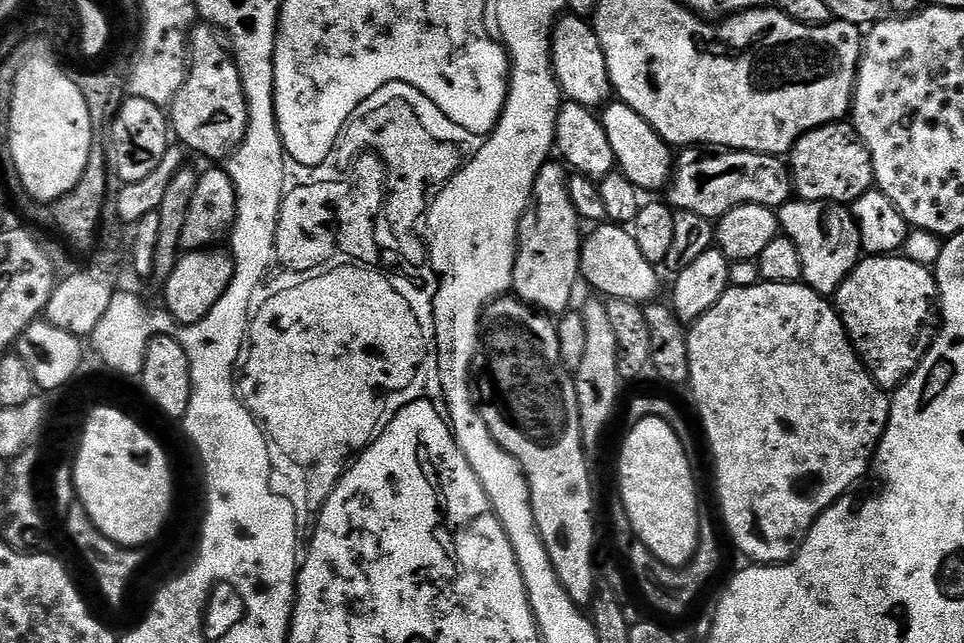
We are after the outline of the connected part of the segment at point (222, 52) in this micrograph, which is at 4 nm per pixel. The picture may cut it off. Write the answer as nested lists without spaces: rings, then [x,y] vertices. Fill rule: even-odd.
[[[207,22],[197,23],[190,33],[188,77],[170,105],[170,128],[175,139],[177,136],[189,153],[197,152],[208,162],[227,161],[244,140],[248,129],[248,107],[238,66],[225,41]]]

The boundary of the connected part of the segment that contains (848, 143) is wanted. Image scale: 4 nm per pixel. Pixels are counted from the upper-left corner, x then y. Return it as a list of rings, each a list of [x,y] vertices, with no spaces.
[[[848,122],[824,124],[813,132],[805,132],[791,150],[790,171],[795,195],[806,201],[848,206],[869,192],[874,184],[870,154],[856,129]]]

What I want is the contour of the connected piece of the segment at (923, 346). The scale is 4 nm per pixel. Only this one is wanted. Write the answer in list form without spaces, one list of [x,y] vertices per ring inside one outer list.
[[[903,254],[865,255],[836,289],[834,307],[856,355],[872,375],[872,381],[885,390],[895,390],[911,378],[938,331],[938,289],[933,269],[910,261]]]

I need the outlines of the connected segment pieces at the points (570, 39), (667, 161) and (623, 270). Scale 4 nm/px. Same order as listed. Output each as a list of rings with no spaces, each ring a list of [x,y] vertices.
[[[565,14],[557,20],[552,30],[552,73],[560,83],[561,93],[573,104],[596,110],[613,99],[610,74],[606,70],[598,34],[585,17]]]
[[[623,102],[609,103],[603,109],[602,123],[610,138],[619,171],[630,178],[641,193],[656,192],[659,188],[661,191],[672,177],[674,152],[669,144],[630,105]]]
[[[611,222],[593,228],[596,229],[589,236],[587,233],[580,245],[580,275],[583,283],[597,288],[601,292],[597,293],[608,300],[629,300],[641,306],[655,301],[660,292],[657,265],[642,258],[642,250],[638,250],[638,242],[634,242],[631,231]]]

